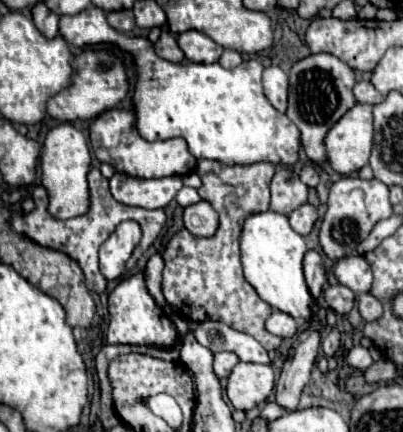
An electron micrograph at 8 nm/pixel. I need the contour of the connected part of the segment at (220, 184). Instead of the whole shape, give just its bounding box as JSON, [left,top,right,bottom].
[163,159,281,351]

